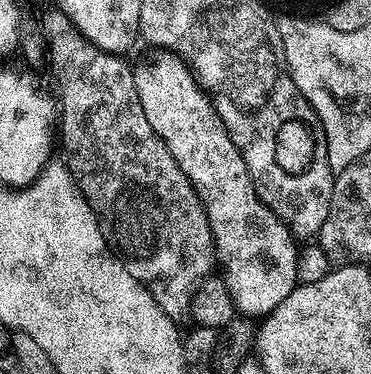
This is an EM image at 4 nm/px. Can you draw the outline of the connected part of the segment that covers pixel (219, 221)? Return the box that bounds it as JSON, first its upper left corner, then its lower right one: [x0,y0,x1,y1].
[133,48,299,318]

